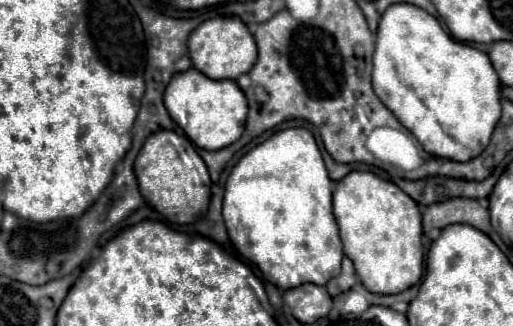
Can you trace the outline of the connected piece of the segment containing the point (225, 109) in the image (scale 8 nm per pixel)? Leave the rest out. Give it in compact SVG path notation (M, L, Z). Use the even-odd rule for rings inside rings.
M194 67L176 73L170 79L164 91L164 105L176 125L188 135L188 139L194 141L200 149L208 151L224 149L240 139L248 115L246 97L236 81L214 81Z

